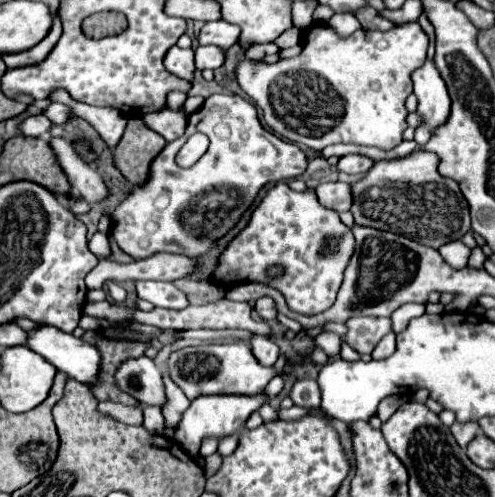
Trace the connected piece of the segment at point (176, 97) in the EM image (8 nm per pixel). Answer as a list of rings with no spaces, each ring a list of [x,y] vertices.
[[[172,91],[167,96],[167,107],[169,107],[174,111],[179,111],[185,114],[182,109],[182,105],[185,102],[186,98],[187,98],[187,94],[179,91]]]

